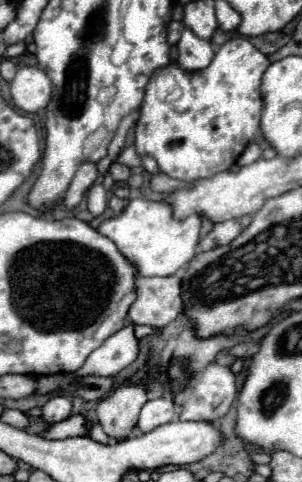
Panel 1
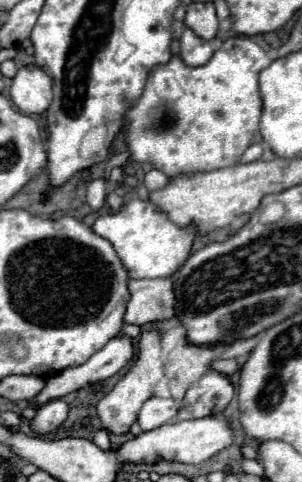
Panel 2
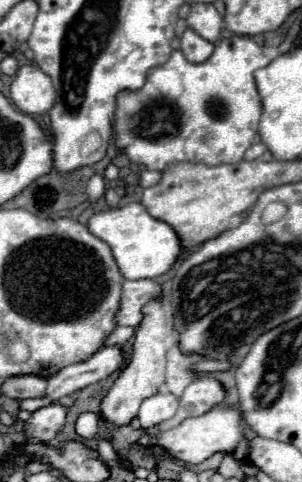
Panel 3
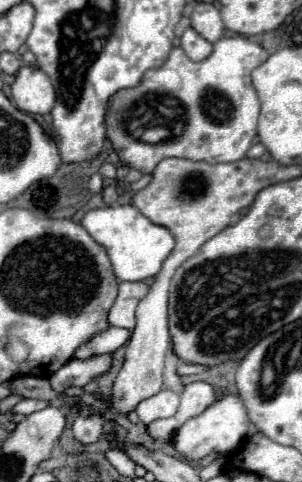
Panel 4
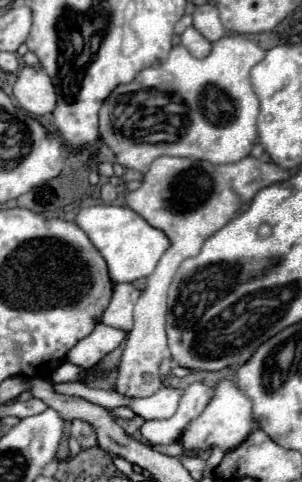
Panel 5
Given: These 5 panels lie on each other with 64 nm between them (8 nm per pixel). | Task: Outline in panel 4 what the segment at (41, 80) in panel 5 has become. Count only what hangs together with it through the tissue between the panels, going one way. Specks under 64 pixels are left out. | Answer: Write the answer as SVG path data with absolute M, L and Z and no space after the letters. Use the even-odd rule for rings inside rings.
M22 66L12 84L12 98L22 112L48 114L54 108L56 92L40 68Z

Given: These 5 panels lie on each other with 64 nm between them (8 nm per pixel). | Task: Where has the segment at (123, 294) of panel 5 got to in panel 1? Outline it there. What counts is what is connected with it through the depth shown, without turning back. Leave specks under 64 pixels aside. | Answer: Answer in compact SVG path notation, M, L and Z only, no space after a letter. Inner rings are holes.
M136 278L136 300L128 310L132 324L162 328L182 312L180 278Z

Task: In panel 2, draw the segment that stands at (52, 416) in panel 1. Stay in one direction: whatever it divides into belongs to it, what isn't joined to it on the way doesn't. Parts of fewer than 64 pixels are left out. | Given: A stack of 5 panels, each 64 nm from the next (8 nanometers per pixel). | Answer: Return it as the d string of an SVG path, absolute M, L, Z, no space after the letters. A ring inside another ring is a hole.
M50 400L48 404L36 410L36 416L30 420L30 428L38 434L56 432L68 416L68 404L62 400Z

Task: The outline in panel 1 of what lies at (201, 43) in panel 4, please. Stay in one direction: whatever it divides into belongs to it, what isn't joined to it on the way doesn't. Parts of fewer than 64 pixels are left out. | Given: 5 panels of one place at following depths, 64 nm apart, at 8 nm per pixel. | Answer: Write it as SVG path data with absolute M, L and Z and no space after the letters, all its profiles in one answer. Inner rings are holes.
M190 28L182 30L182 38L178 42L178 64L184 70L202 70L212 62L214 48L210 40L198 38Z

